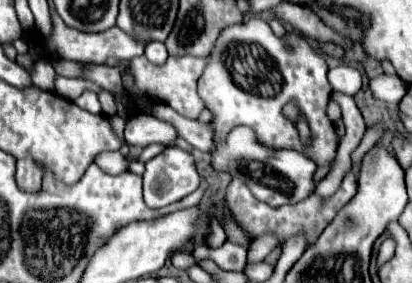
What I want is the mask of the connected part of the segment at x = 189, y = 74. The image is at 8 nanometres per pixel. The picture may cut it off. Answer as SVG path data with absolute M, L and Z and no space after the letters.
M144 55L134 57L130 61L130 75L134 79L136 91L142 95L144 101L160 101L164 105L170 105L176 109L180 115L188 119L198 119L198 115L204 109L204 101L196 93L196 83L202 75L202 71L208 65L208 57L192 57L192 55L178 55L178 57L168 57L164 65L152 65Z

